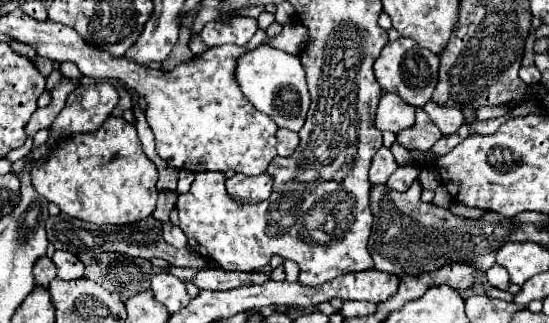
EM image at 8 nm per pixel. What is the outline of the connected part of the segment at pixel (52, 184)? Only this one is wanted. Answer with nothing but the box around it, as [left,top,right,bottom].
[31,116,157,226]

